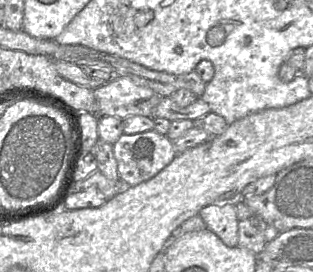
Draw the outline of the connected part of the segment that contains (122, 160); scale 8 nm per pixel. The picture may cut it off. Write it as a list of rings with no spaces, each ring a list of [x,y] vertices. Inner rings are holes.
[[[154,129],[133,135],[122,134],[113,144],[121,181],[136,186],[162,171],[177,155],[174,141]]]

